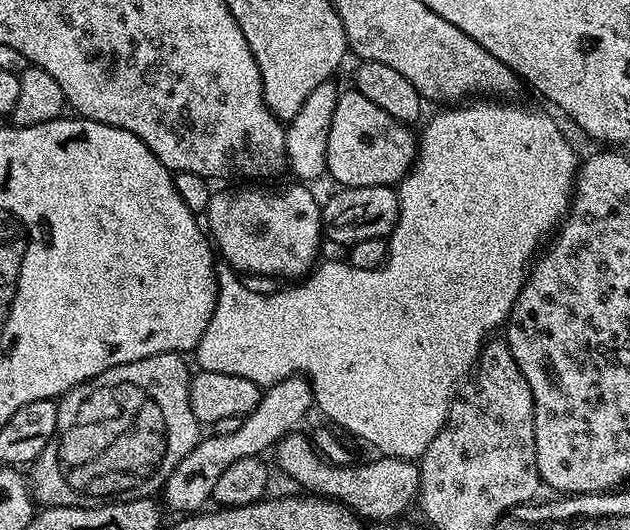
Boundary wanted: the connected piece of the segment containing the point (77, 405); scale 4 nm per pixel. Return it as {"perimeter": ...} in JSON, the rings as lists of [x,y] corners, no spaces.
{"perimeter":[[[164,353],[163,355],[151,355],[147,359],[139,359],[135,363],[123,363],[119,367],[111,367],[103,371],[99,376],[85,381],[82,385],[76,385],[57,401],[57,418],[55,419],[55,435],[43,447],[37,460],[31,466],[31,472],[27,480],[31,486],[34,502],[38,506],[48,507],[95,507],[96,505],[113,505],[117,501],[134,501],[140,497],[153,497],[160,494],[165,488],[165,480],[175,471],[179,459],[187,455],[197,446],[203,436],[202,426],[195,419],[195,411],[191,411],[191,399],[189,398],[189,379],[191,368],[185,362],[186,358],[179,353]]]}

